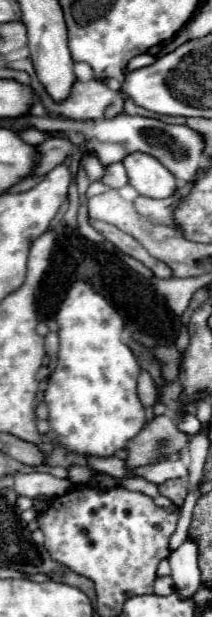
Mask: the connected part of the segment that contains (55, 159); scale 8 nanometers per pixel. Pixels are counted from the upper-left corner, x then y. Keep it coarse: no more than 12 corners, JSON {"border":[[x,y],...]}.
{"border":[[67,138],[39,144],[41,164],[31,176],[47,174],[65,164],[73,150]]}

